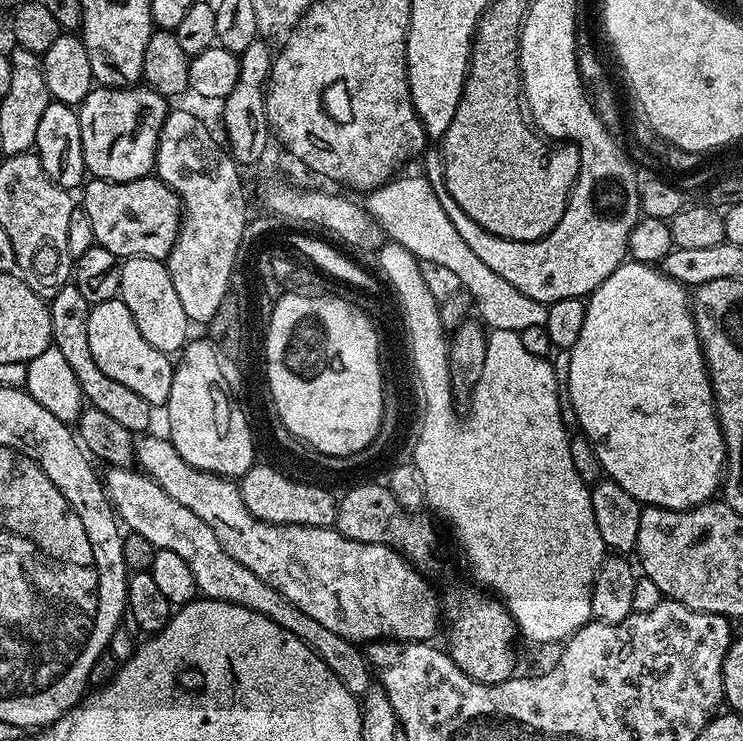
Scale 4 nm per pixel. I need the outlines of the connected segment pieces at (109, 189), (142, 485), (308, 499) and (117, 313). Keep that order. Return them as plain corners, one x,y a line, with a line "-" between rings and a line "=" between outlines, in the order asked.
155,175
126,182
92,178
83,185
83,192
82,207
99,247
121,258
145,256
164,260
170,254
180,233
182,205
176,192
=
112,466
107,471
108,473
103,473
102,483
104,491
108,494
108,502
111,504
113,512
116,513
119,523
128,532
142,534
142,538
147,538
157,550
170,550
174,554
178,554
178,558
182,558
182,562
186,562
186,566
190,566
190,574
194,574
196,590
201,597
246,606
246,610
254,610
258,614
278,622
278,626
282,626
287,632
298,637
311,652
319,654
322,662
326,662
328,669
344,683
346,690
350,690
352,696
363,698
368,689
373,687
374,673
369,665
365,649
359,643
342,638
342,634
334,634
334,630
326,630
326,626
322,626
322,622
314,622
314,618
310,618
310,614
302,614
302,610
298,610
298,606
294,606
294,602
290,602
285,596
278,594
278,590
274,590
274,586
262,582
262,578
258,578
258,574
254,574
254,570
246,570
246,566
242,566
242,562
234,562
234,558
230,558
230,554
226,554
226,550
222,550
222,542
218,542
218,538
214,538
214,530
210,530
210,526
206,526
206,522
202,522
202,518
198,518
198,514
194,514
194,510
182,506
182,502
174,502
174,498
170,498
170,494
166,494
166,490
162,490
162,486
158,486
149,476
130,466
=
257,462
252,469
239,477
242,502
246,502
246,510
254,514
262,522
271,524
297,524
298,526
314,526
330,528
336,523
337,497
331,491
320,492
315,488
300,487
299,484
288,483
287,478
271,463
=
117,298
91,305
88,329
90,354
94,354
94,362
98,362
102,374
114,378
114,382
122,382
122,386
134,390
134,394
146,398
146,402
153,406
167,405
170,386
174,382
173,361
169,353
154,350
154,346
150,346
146,338
142,338
138,322
134,322
134,314
130,314
126,302

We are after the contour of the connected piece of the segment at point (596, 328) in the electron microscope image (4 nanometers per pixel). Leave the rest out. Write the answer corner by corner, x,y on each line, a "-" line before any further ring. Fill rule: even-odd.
625,262
619,264
586,300
586,322
582,322
582,334
578,334
578,342
570,350
572,356
568,360
568,384
566,380
566,400
572,403
572,412
580,423
579,431
594,446
594,454
598,454
603,475
613,480
640,502
641,505
670,510
686,510
699,504
706,504
721,491
724,479
724,435
716,417
716,400
712,396
712,383
708,377
708,367
704,364
704,355
698,342
698,334
692,317
690,292
685,285
679,284
669,276
665,276
659,267
650,264

